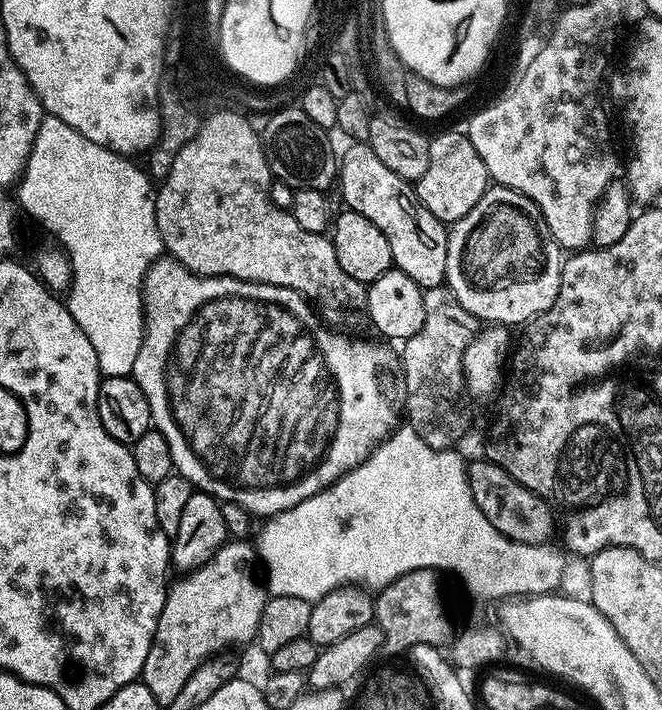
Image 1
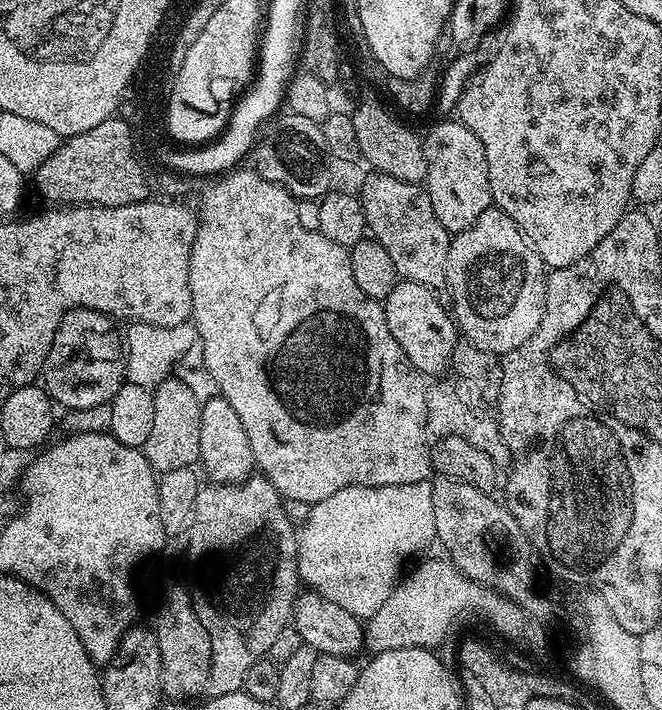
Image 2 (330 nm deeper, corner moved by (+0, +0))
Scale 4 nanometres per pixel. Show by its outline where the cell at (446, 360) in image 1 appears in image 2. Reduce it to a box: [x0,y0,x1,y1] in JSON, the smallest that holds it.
[426,343,510,469]

